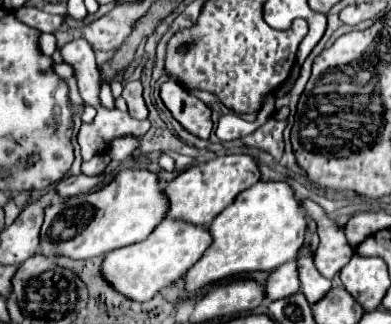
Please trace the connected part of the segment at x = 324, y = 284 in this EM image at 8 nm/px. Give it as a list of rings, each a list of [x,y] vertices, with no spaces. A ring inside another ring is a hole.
[[[308,246],[302,248],[302,254],[298,258],[298,268],[300,268],[300,282],[302,282],[302,292],[306,294],[310,306],[318,302],[320,298],[326,296],[326,292],[332,288],[330,280],[322,278],[314,266],[314,258],[308,256]]]

